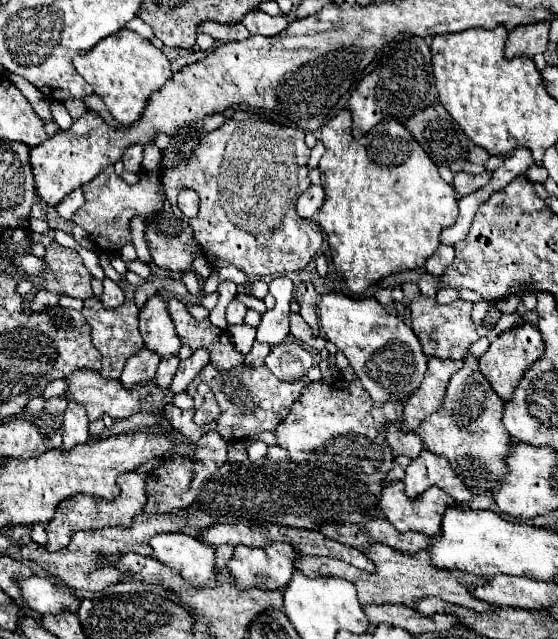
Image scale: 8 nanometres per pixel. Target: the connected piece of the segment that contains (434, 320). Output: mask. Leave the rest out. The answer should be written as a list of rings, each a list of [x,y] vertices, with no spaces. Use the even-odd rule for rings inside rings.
[[[418,294],[410,302],[412,310],[412,330],[418,336],[422,350],[426,356],[436,356],[436,358],[452,358],[452,360],[462,360],[470,348],[472,342],[476,342],[480,336],[474,328],[472,322],[472,302],[466,302],[462,298],[450,302],[450,304],[438,304],[434,298],[426,294]]]

